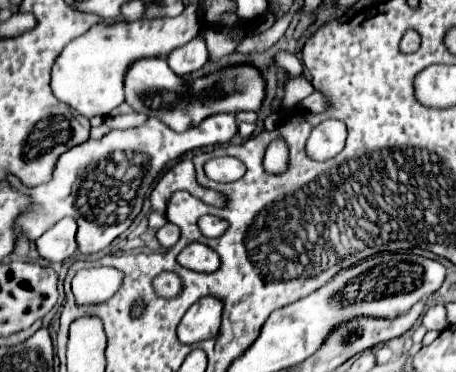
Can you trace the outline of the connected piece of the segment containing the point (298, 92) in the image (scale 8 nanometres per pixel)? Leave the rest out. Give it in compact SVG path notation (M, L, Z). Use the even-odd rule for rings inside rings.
M288 74L286 82L284 82L282 108L294 108L294 106L298 106L312 92L314 92L314 86L310 84L310 80L306 80L304 76L292 76L292 74Z

